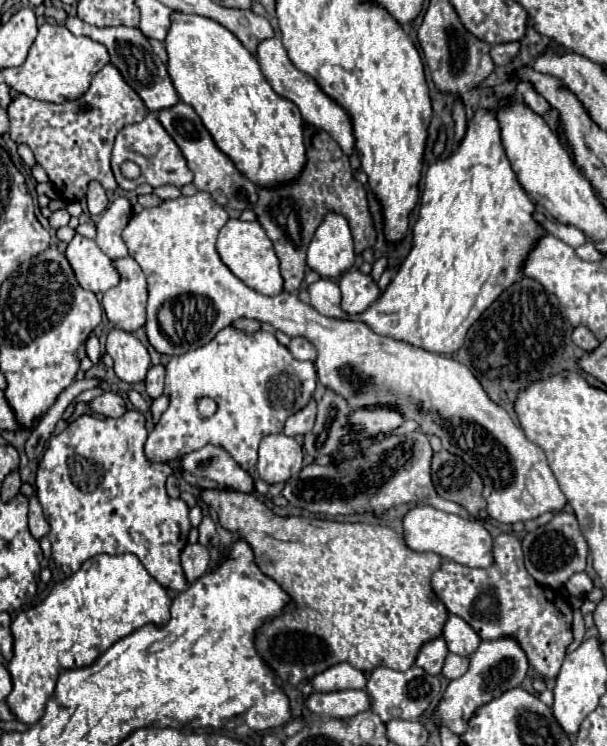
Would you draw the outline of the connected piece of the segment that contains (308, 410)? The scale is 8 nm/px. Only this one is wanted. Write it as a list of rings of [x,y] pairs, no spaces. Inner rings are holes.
[[[311,399],[301,411],[297,411],[295,415],[291,415],[287,419],[283,433],[289,437],[305,435],[307,431],[311,431],[311,425],[315,423],[315,413],[317,413],[317,403],[315,403],[315,399]]]

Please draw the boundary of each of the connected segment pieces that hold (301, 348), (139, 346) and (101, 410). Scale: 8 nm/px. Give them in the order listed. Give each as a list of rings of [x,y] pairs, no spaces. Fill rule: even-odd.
[[[295,337],[295,339],[291,339],[291,343],[289,343],[287,349],[289,349],[291,355],[293,355],[295,359],[299,359],[299,361],[315,361],[315,357],[317,357],[317,349],[315,349],[305,337]]]
[[[113,329],[107,337],[107,353],[115,361],[115,373],[125,383],[139,383],[145,379],[151,359],[147,347],[133,335],[121,329]]]
[[[103,393],[99,397],[95,397],[93,401],[89,401],[89,407],[105,417],[121,417],[127,407],[125,407],[125,399],[117,393]]]

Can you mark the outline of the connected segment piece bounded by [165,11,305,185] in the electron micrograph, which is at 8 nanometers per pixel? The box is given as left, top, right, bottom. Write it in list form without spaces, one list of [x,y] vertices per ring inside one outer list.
[[[173,11],[171,27],[165,37],[165,49],[169,57],[169,77],[181,101],[195,109],[195,113],[201,117],[203,125],[215,139],[217,147],[233,159],[243,175],[247,175],[255,185],[271,185],[271,181],[283,181],[283,177],[295,177],[295,173],[299,173],[299,165],[303,165],[305,153],[301,113],[293,101],[273,91],[273,87],[261,73],[257,59],[227,27],[209,17]]]

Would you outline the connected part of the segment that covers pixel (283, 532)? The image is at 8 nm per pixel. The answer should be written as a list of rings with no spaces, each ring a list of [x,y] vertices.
[[[201,489],[201,499],[217,511],[218,521],[225,529],[241,533],[241,537],[253,547],[259,569],[293,597],[285,607],[285,613],[267,621],[257,635],[259,655],[275,669],[281,681],[297,685],[305,677],[315,677],[343,661],[349,661],[363,673],[373,671],[377,665],[407,671],[413,667],[419,649],[427,641],[441,637],[449,611],[441,605],[431,587],[431,575],[441,567],[441,557],[437,553],[417,553],[409,549],[405,537],[389,527],[307,517],[275,517],[253,493]]]

